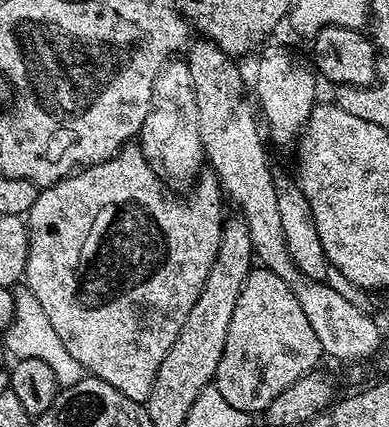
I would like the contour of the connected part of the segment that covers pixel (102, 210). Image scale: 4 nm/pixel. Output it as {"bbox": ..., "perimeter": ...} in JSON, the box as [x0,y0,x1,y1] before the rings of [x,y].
{"bbox":[23,143,226,403],"perimeter":[[[129,143],[110,159],[81,168],[72,176],[63,177],[58,183],[41,188],[34,199],[34,207],[30,207],[26,215],[28,258],[23,276],[26,288],[34,295],[34,299],[38,299],[38,303],[42,303],[42,311],[46,311],[46,319],[50,319],[58,339],[66,343],[66,351],[70,351],[70,355],[78,359],[85,374],[110,383],[110,387],[122,391],[122,395],[141,403],[147,402],[158,367],[162,367],[162,359],[166,359],[166,351],[170,351],[170,343],[178,339],[178,331],[182,331],[182,323],[186,323],[186,315],[190,315],[190,307],[194,307],[206,283],[206,277],[210,275],[210,267],[218,255],[218,243],[222,239],[226,220],[226,212],[224,213],[226,194],[212,171],[201,172],[196,177],[191,186],[193,197],[188,197],[185,201],[168,197],[163,184],[165,185],[165,182],[161,174],[149,164],[139,144]]]}

